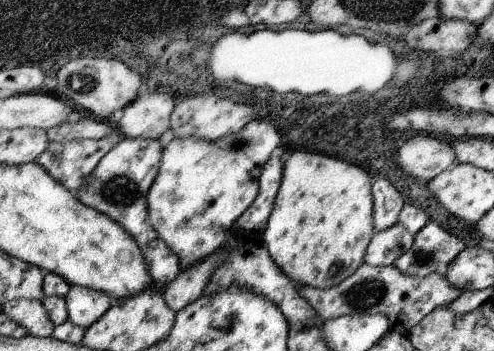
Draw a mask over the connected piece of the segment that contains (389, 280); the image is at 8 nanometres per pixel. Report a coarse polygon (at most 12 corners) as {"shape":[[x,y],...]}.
{"shape":[[362,265],[332,289],[298,287],[324,321],[384,315],[404,335],[464,293],[446,277]]}

